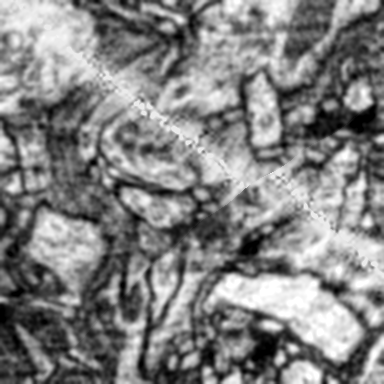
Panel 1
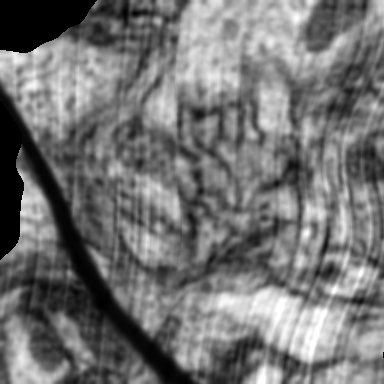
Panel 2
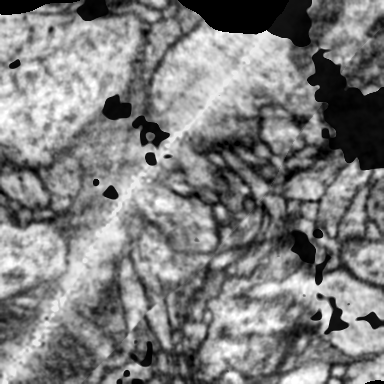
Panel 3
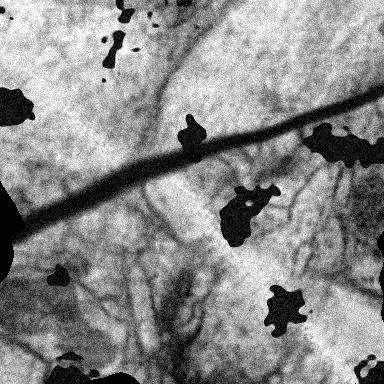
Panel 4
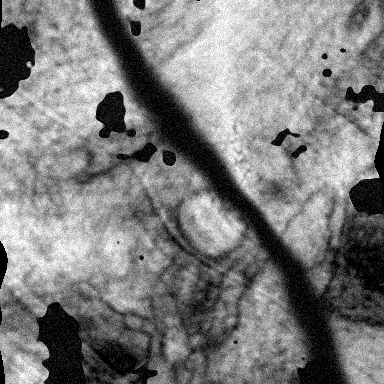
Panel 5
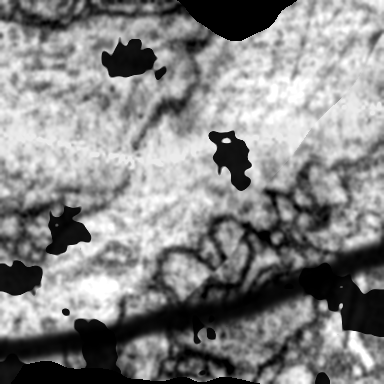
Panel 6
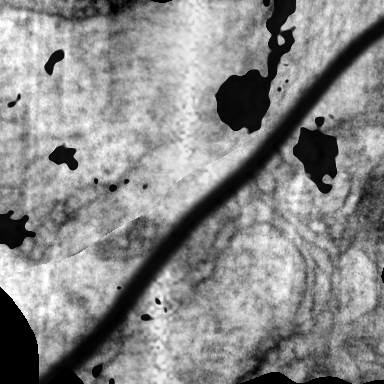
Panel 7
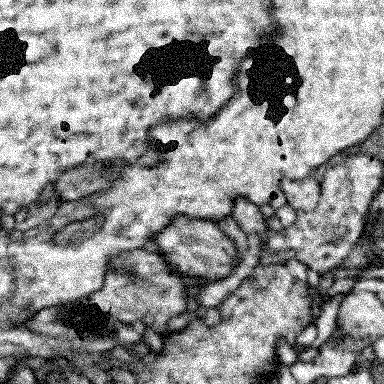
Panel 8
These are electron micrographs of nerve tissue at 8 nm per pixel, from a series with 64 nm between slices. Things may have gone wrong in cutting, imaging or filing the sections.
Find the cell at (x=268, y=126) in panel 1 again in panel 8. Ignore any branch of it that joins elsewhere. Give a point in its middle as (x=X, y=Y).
(x=306, y=195)

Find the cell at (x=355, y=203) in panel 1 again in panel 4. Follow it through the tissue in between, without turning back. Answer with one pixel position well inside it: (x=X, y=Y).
(x=328, y=247)

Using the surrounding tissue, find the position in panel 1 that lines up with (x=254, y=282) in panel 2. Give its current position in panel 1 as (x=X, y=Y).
(x=291, y=268)

